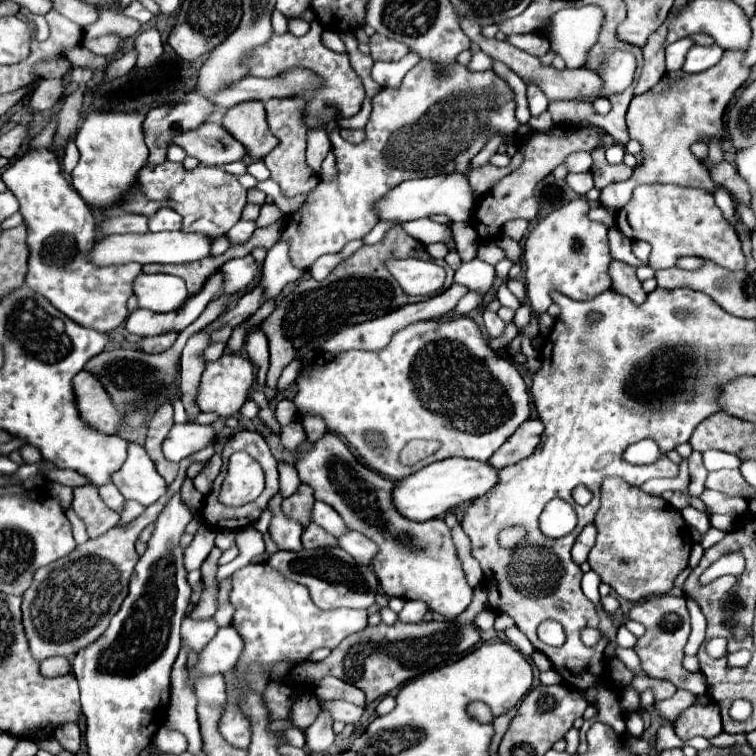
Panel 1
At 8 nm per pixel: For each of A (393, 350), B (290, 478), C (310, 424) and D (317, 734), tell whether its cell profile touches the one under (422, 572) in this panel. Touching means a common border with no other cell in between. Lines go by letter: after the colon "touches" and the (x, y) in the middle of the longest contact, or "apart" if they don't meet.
A: touches (359, 457)
B: touches (297, 474)
C: touches (306, 435)
D: apart

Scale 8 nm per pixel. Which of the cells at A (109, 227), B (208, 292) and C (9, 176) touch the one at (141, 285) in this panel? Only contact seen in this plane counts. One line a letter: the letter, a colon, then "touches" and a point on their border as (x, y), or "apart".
A: apart
B: touches (164, 312)
C: touches (133, 282)

